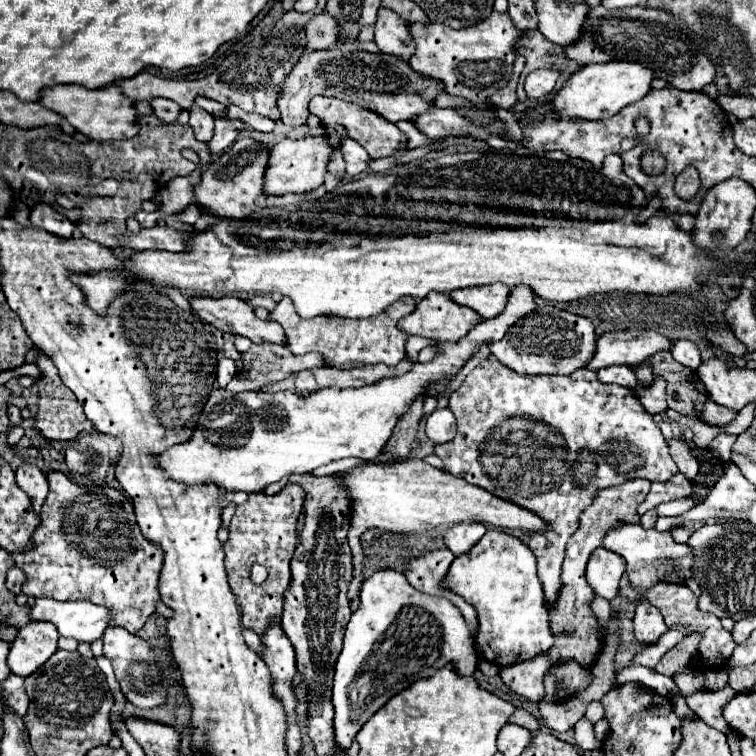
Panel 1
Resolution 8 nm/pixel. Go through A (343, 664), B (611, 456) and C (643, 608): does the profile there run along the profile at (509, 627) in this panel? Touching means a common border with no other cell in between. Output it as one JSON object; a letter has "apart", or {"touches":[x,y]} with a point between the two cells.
{"A":{"touches":[474,646]},"B":{"touches":[536,571]},"C":"apart"}

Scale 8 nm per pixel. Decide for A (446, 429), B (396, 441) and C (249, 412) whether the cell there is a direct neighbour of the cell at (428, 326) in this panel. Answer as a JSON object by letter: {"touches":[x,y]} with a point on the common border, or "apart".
{"A":"apart","B":"apart","C":{"touches":[461,338]}}

